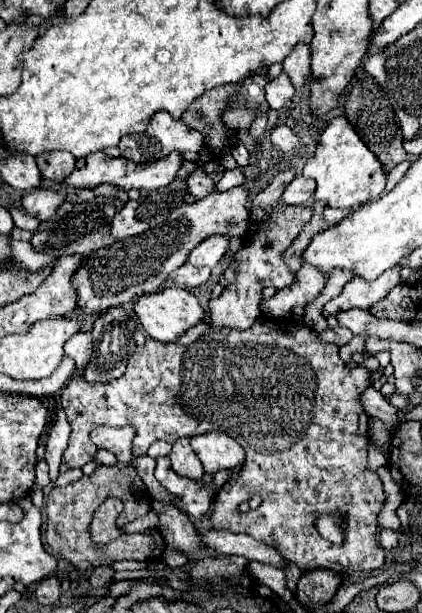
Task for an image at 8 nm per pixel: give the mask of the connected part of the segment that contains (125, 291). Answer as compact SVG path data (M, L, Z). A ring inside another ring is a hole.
M232 187L224 193L216 193L216 195L208 195L204 199L198 199L196 203L188 205L180 205L178 209L174 209L170 213L170 217L156 225L152 231L146 231L142 235L136 237L128 237L128 239L120 239L110 247L104 247L100 251L94 251L92 255L84 257L84 261L80 263L78 271L74 273L72 281L76 281L76 297L78 297L78 309L88 313L88 315L100 315L102 311L116 307L116 305L124 305L132 299L138 299L142 295L150 295L162 289L164 281L168 279L168 275L182 267L190 255L190 251L202 243L204 239L212 237L212 235L224 235L228 239L244 239L248 233L248 189L246 187Z

